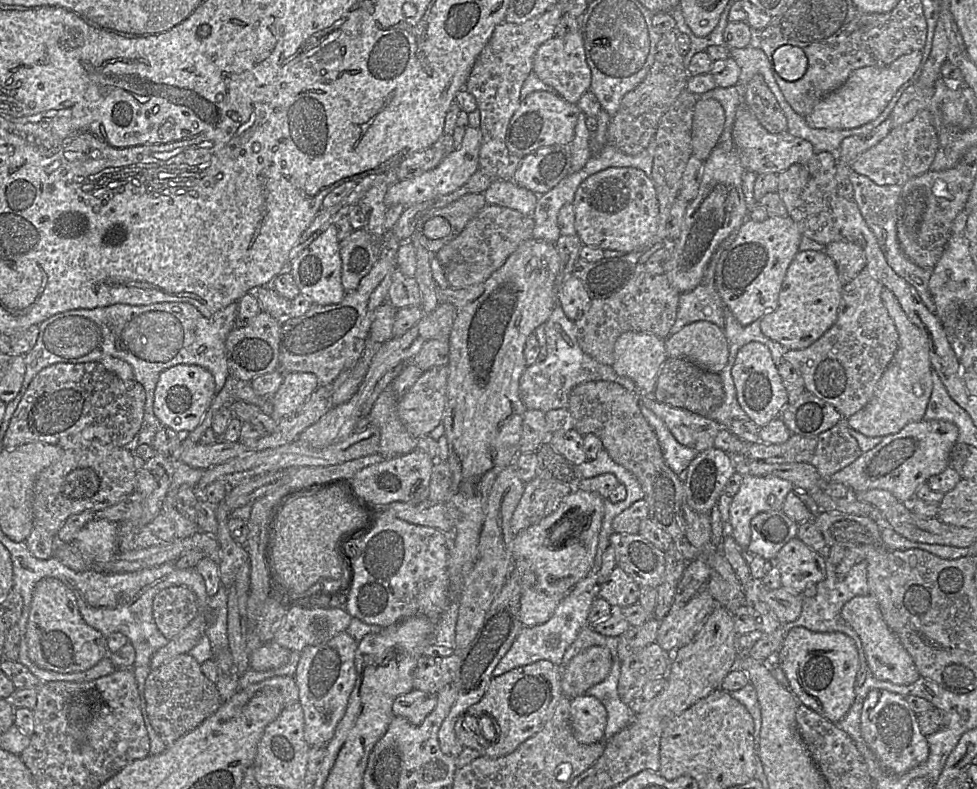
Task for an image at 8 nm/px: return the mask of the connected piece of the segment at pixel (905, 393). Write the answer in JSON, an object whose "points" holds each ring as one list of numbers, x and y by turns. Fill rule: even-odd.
{"points":[[883,287,881,297,897,329,898,348,877,382,870,401,846,419,849,427,869,437,894,434,908,423,922,420,933,387,929,344,925,333,909,320,893,292]]}

